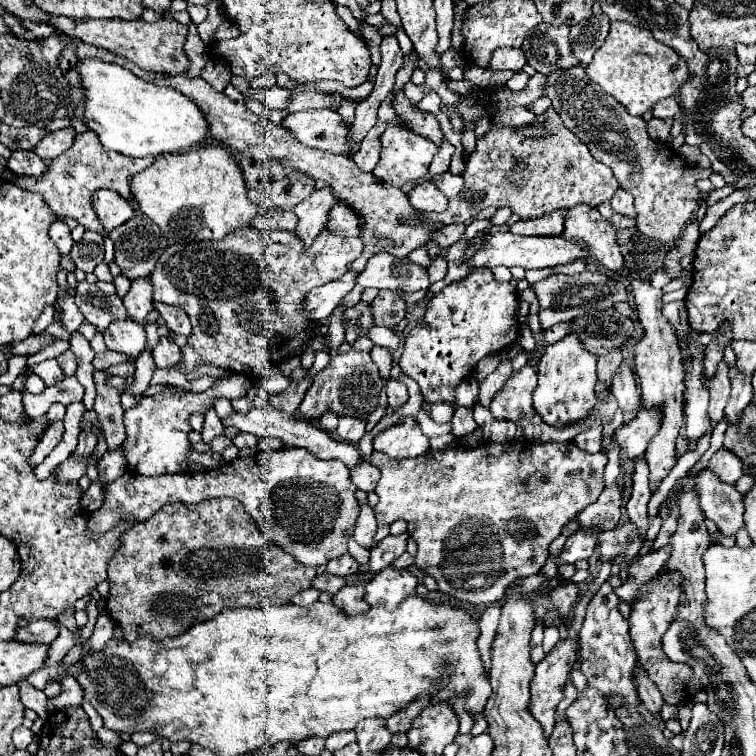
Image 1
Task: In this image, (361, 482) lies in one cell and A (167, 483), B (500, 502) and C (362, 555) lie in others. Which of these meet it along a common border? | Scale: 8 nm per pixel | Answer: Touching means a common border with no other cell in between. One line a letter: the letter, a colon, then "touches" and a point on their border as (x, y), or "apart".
A: touches (352, 480)
B: touches (378, 471)
C: apart

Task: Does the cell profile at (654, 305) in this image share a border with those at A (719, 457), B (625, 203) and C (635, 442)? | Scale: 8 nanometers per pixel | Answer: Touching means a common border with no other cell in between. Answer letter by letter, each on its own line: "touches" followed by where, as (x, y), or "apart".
A: apart
B: apart
C: touches (658, 428)

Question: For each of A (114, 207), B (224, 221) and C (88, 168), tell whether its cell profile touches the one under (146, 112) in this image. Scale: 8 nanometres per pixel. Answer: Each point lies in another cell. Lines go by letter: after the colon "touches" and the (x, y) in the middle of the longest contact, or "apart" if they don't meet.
A: apart
B: touches (183, 151)
C: touches (118, 151)

